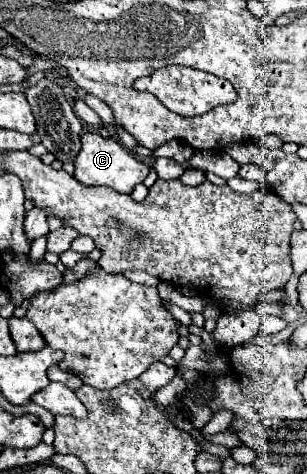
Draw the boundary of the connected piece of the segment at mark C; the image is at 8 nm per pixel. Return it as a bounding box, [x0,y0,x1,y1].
[74,133,150,195]

